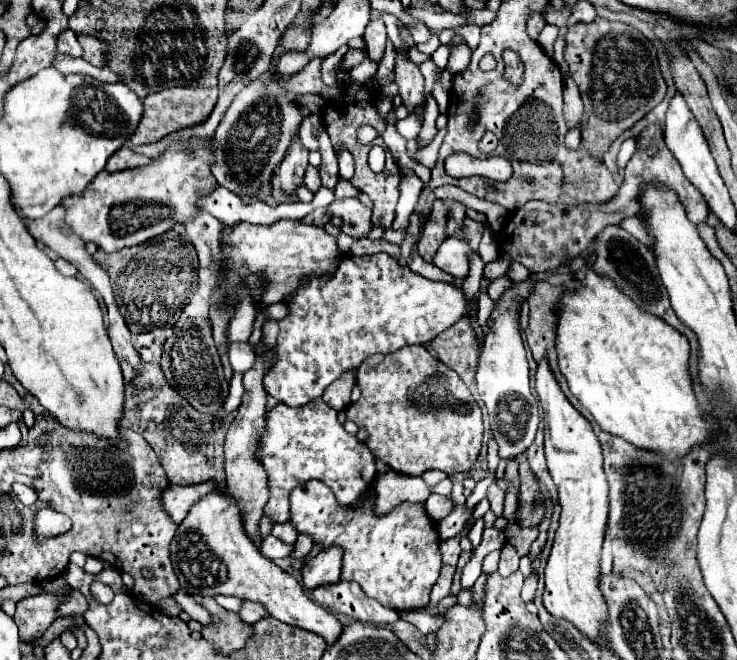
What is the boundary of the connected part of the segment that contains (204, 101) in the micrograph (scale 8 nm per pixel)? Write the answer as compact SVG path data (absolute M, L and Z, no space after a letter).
M172 88L172 90L162 90L162 92L146 96L142 120L140 120L138 128L134 130L134 136L130 138L130 142L134 146L156 142L162 136L166 136L168 132L174 132L178 128L206 120L216 104L216 98L218 98L218 88Z

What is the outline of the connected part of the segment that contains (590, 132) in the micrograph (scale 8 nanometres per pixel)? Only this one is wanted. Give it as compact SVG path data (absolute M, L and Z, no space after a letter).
M596 18L590 24L578 22L568 26L564 60L584 102L580 122L582 146L594 156L602 156L602 152L608 150L608 146L626 128L660 104L666 94L666 82L658 68L656 46L624 22Z

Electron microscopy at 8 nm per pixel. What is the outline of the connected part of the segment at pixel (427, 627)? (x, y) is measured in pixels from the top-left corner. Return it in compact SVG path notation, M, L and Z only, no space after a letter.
M412 610L412 612L404 612L404 614L400 614L406 622L410 622L410 624L414 624L422 634L428 634L428 632L434 632L434 630L438 630L440 626L442 626L442 618L434 618L434 616L430 616L426 610Z

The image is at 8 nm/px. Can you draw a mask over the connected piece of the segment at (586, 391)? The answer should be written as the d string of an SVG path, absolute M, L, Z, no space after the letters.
M586 270L584 278L578 278L578 282L582 284L578 290L564 288L556 308L556 354L570 392L594 416L604 432L620 436L638 448L666 454L670 460L684 456L694 444L706 442L706 436L710 436L708 432L716 430L718 424L698 410L686 366L690 356L686 336L676 328L670 328L660 316L642 312L610 276Z

